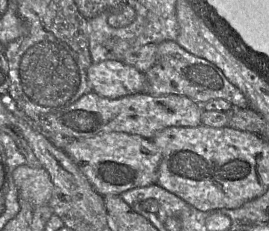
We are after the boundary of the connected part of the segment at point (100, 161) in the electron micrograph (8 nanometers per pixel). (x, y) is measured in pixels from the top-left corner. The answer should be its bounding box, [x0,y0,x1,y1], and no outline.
[63,132,162,195]

